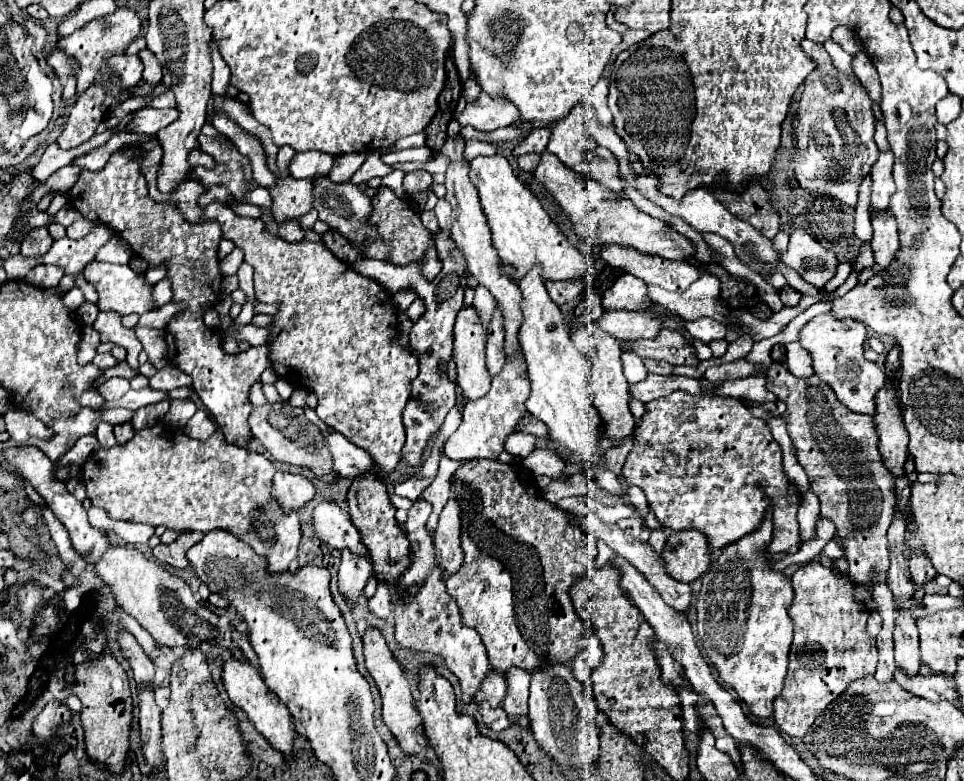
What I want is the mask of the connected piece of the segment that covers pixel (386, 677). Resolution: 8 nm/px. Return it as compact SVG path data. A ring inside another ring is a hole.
M367 628L363 632L363 648L365 648L365 662L367 662L367 670L371 672L373 680L377 682L377 688L381 692L381 700L383 700L383 722L389 726L389 730L393 732L393 736L399 740L399 746L407 752L407 754L419 754L425 760L433 760L433 764L437 764L435 760L435 752L433 748L425 742L423 736L423 726L421 726L421 716L415 710L413 704L413 690L411 684L405 678L405 672L401 670L399 662L393 658L393 652L389 650L383 634L377 628Z

